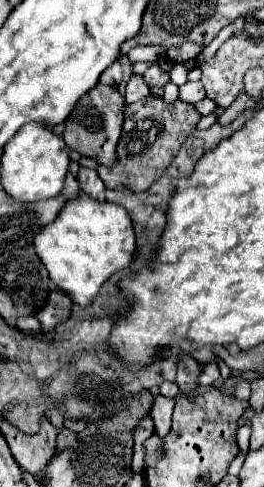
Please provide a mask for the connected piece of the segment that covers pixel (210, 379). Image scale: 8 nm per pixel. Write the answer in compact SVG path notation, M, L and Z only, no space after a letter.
M213 362L213 364L203 366L203 370L201 370L199 378L197 378L197 384L199 384L199 386L211 386L217 378L219 378L219 368L217 368L217 364Z

